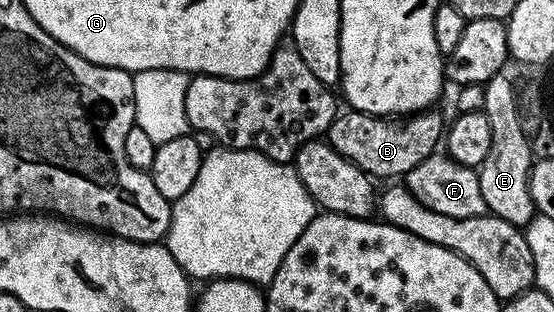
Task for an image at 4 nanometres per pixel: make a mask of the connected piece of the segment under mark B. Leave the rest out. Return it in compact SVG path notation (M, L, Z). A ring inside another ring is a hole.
M428 108L410 116L387 116L360 114L358 112L336 113L333 124L325 135L325 141L345 160L357 164L372 179L402 179L410 170L417 168L421 160L440 149L445 138L445 121L438 109Z

